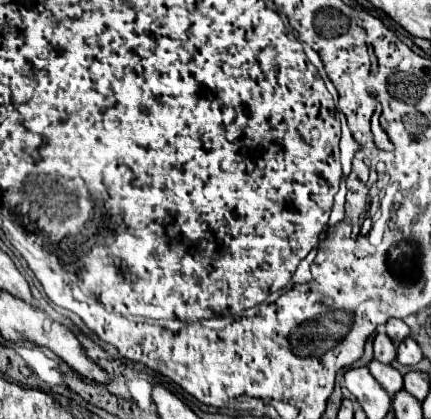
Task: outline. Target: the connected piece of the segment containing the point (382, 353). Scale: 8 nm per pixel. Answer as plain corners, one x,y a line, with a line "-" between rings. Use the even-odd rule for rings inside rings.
381,331
375,341
373,341
373,347
375,347
375,359
381,361
381,363
393,363
395,357
397,357
397,349
393,345
391,339
387,339
387,335

